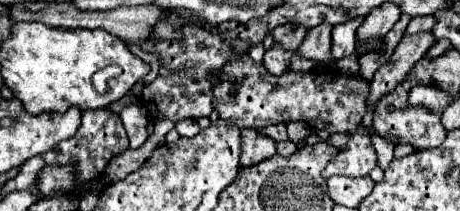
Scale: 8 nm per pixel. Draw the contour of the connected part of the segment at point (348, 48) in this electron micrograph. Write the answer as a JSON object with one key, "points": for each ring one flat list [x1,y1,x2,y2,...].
{"points":[[358,16,358,20,350,20,350,22,334,26,334,30,332,30,332,56,336,60,344,58,348,54,354,54,356,30,362,24,362,20,364,20,364,16]]}

